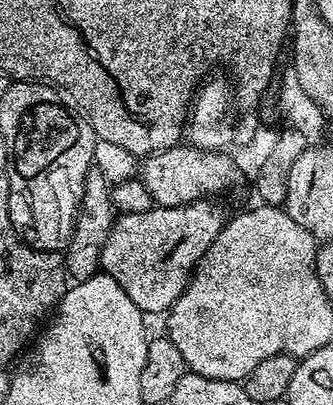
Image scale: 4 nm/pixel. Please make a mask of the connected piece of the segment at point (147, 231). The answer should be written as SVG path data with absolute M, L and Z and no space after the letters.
M212 200L192 204L154 207L142 213L121 213L114 220L102 247L100 268L109 274L141 309L142 314L164 314L189 284L201 256L221 233L223 216Z

